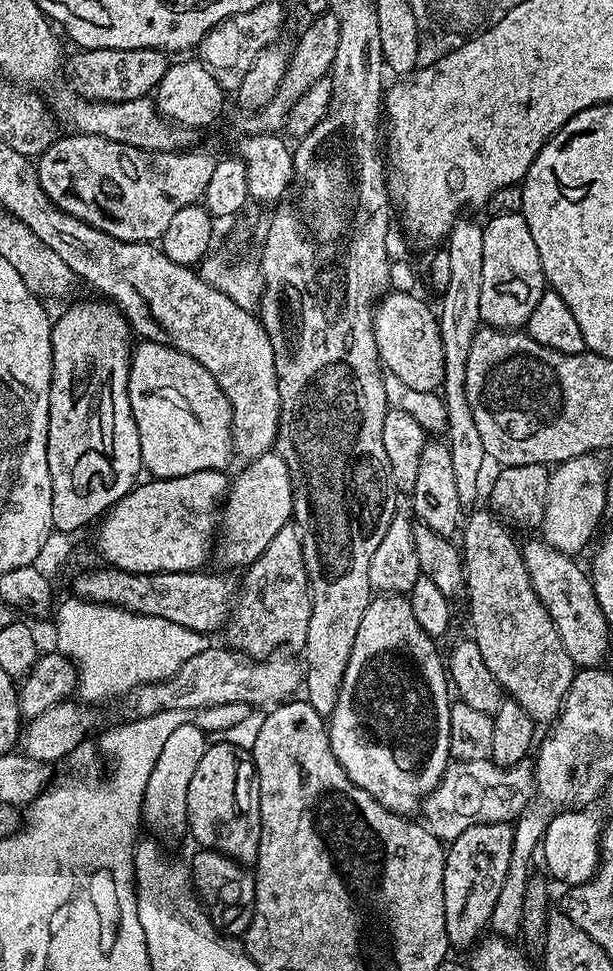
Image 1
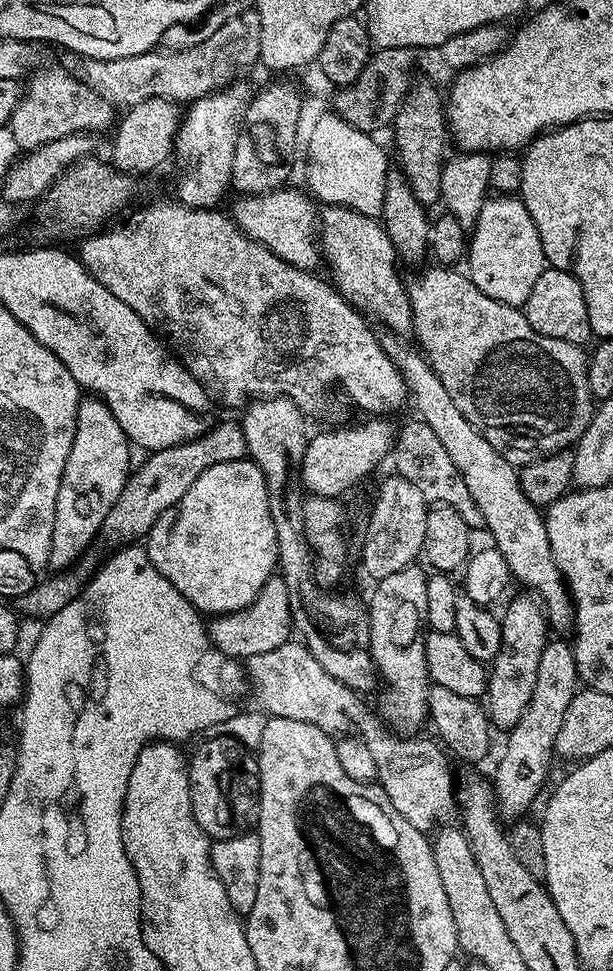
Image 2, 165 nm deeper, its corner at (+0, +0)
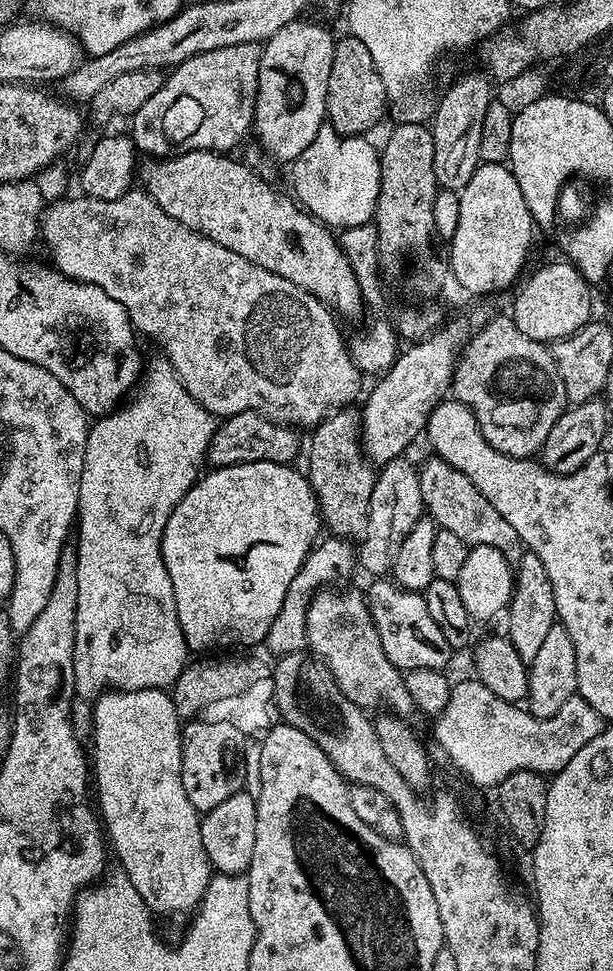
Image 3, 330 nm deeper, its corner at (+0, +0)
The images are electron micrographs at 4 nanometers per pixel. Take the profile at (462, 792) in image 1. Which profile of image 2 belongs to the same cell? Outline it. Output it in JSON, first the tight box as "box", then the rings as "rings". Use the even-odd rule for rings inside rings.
{"box":[246,642,457,834],"rings":[[[286,642],[282,646],[278,646],[274,650],[266,650],[264,654],[258,654],[257,656],[251,656],[246,662],[246,680],[250,685],[250,692],[256,695],[256,700],[261,704],[262,707],[268,711],[267,715],[269,717],[277,716],[278,718],[294,718],[294,722],[310,722],[314,726],[318,726],[324,732],[329,734],[344,734],[349,731],[348,728],[353,724],[355,731],[358,733],[361,740],[364,741],[366,750],[370,750],[371,757],[374,758],[374,766],[376,767],[376,780],[378,781],[381,788],[383,788],[386,798],[390,798],[390,802],[394,806],[394,810],[398,810],[398,814],[402,814],[402,818],[406,818],[406,822],[410,822],[410,826],[414,826],[418,831],[425,834],[431,833],[433,829],[437,827],[448,815],[453,815],[454,809],[457,807],[456,802],[456,788],[454,787],[454,776],[452,780],[452,768],[448,765],[449,757],[446,755],[445,749],[441,747],[435,739],[432,740],[412,740],[416,738],[409,738],[404,734],[393,734],[385,725],[382,723],[379,715],[370,708],[368,710],[367,706],[363,704],[361,697],[352,689],[347,688],[342,682],[338,682],[330,674],[326,674],[326,670],[322,670],[322,666],[318,666],[318,658],[314,658],[314,654],[310,654],[310,650],[304,647],[303,643]]]}

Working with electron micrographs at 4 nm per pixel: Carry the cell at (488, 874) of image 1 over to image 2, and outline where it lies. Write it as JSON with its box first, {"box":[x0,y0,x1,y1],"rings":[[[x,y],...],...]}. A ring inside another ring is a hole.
{"box":[496,638,578,817],"rings":[[[564,638],[549,639],[548,645],[542,650],[542,659],[538,662],[538,678],[534,682],[534,694],[530,702],[518,718],[518,722],[507,733],[508,741],[504,744],[504,753],[496,764],[496,807],[499,815],[523,817],[524,811],[536,800],[544,779],[548,776],[548,767],[554,761],[558,730],[562,730],[566,710],[578,691],[576,675],[576,659],[572,653],[572,645]]]}

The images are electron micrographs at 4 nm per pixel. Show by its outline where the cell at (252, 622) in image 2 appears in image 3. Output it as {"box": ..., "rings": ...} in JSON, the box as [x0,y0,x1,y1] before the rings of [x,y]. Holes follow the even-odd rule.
{"box":[266,535,358,658],"rings":[[[329,535],[328,540],[321,539],[304,559],[304,564],[294,574],[294,582],[290,582],[290,590],[286,590],[286,598],[278,616],[268,631],[266,648],[273,652],[273,657],[279,658],[286,654],[305,651],[308,639],[306,638],[306,614],[313,596],[317,592],[327,589],[335,580],[348,576],[358,564],[358,552],[353,541],[341,540],[339,536]],[[324,540],[324,541],[323,541]],[[321,542],[321,544],[320,544]]]}

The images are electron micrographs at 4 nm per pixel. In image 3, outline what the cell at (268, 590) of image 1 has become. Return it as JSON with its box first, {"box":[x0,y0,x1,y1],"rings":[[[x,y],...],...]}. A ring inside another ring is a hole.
{"box":[306,406,377,542],"rings":[[[345,406],[315,425],[311,433],[312,445],[309,448],[307,445],[306,448],[306,475],[320,507],[320,519],[327,531],[333,536],[339,536],[341,540],[356,542],[366,530],[370,494],[374,494],[377,469],[364,455],[360,443],[360,412],[354,409],[355,407]]]}

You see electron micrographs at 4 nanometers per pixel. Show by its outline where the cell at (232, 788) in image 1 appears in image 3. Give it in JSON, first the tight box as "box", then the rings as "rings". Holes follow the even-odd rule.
{"box":[180,719,244,814],"rings":[[[189,719],[180,729],[182,742],[182,787],[186,790],[186,798],[195,806],[197,812],[203,814],[214,810],[214,806],[226,802],[230,794],[238,794],[244,787],[244,752],[240,749],[242,735],[234,726],[226,721],[204,721]]]}

